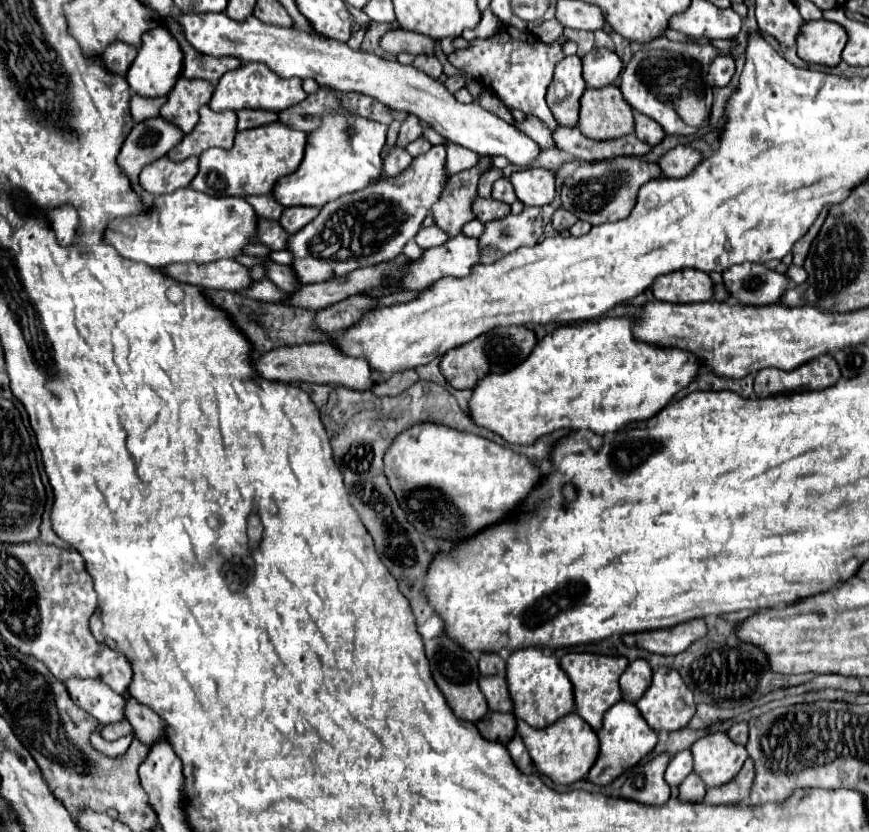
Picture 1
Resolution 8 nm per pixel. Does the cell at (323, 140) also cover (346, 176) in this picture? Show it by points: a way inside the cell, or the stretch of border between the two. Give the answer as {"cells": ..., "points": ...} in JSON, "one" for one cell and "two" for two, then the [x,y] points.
{"cells":"one","points":[[336,167]]}

